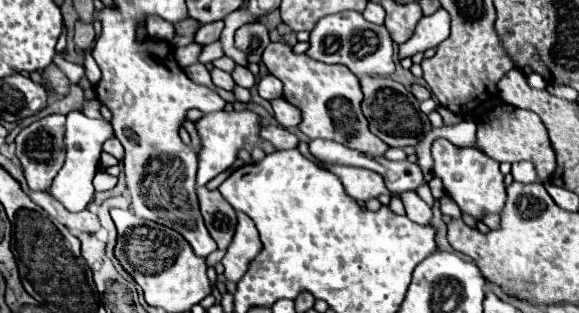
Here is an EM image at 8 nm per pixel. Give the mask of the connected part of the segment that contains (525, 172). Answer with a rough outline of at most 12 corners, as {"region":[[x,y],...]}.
{"region":[[530,162],[512,164],[512,176],[518,182],[538,180]]}

